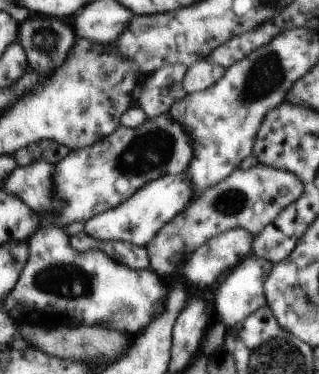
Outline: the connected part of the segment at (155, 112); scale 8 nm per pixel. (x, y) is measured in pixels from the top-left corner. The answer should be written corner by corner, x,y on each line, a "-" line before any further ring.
165,65
148,75
138,102
148,118
168,113
177,100
187,96
183,88
183,77
187,69
183,65

